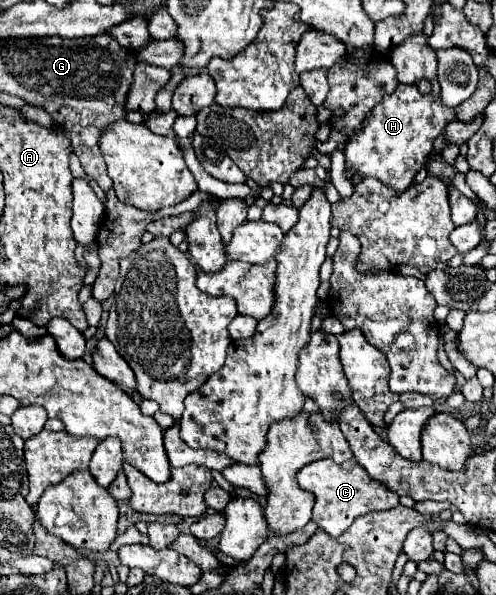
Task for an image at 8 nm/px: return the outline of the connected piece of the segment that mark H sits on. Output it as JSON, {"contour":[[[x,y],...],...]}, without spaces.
{"contour":[[[400,83],[396,93],[384,97],[370,111],[370,117],[366,117],[366,121],[362,123],[362,129],[358,131],[358,135],[348,139],[348,143],[344,147],[348,171],[344,175],[348,179],[354,179],[354,177],[376,177],[376,179],[380,179],[382,183],[390,185],[396,191],[408,189],[412,185],[412,181],[414,181],[414,175],[422,169],[424,159],[432,153],[434,139],[444,133],[444,129],[446,129],[446,125],[450,121],[456,121],[456,107],[446,107],[442,103],[440,95],[434,95],[434,93],[422,95],[416,85],[402,85]]]}

